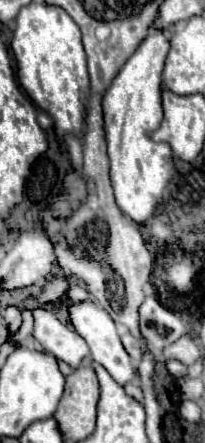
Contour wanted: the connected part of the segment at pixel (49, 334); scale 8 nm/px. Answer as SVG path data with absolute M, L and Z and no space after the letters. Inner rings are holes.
M36 307L34 315L34 337L52 351L58 359L72 367L78 367L82 359L90 355L86 341L68 325L64 325L50 307Z

